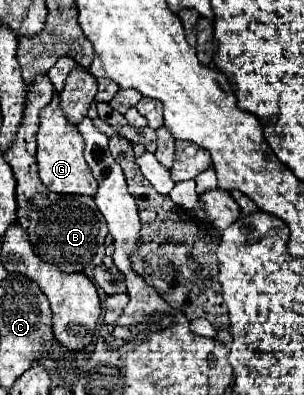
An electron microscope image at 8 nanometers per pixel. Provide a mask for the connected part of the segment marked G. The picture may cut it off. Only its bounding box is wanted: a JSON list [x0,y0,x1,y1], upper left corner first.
[36,96,98,196]

